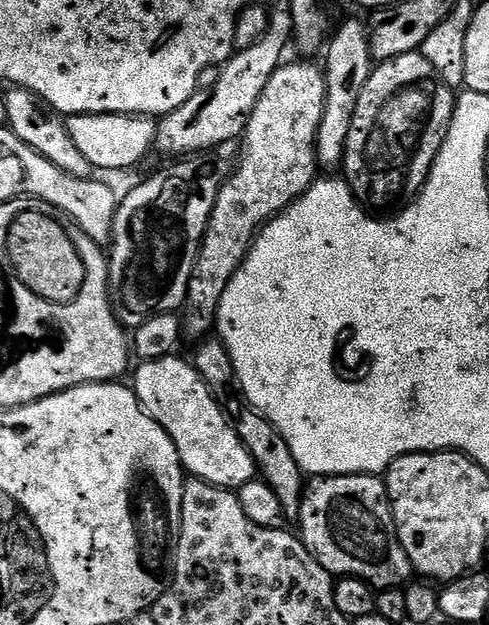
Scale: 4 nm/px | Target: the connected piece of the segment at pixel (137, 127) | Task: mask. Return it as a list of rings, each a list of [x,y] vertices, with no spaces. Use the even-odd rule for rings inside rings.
[[[70,114],[67,125],[75,148],[87,156],[97,172],[129,170],[139,165],[157,141],[157,122],[144,114]]]

